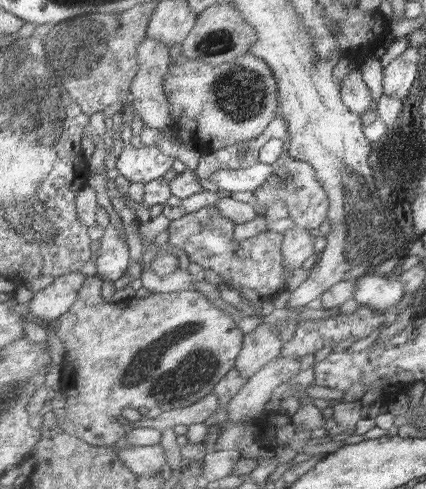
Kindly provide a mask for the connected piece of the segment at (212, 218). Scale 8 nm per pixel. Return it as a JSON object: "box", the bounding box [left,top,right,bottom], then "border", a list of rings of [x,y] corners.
{"box":[168,206,288,297],"border":[[[207,206],[184,214],[170,222],[168,228],[171,247],[182,249],[190,261],[204,270],[208,269],[222,277],[225,285],[237,290],[251,288],[264,297],[275,297],[288,284],[284,280],[284,235],[267,231],[242,243],[236,241],[236,223],[222,214],[218,207]]]}

